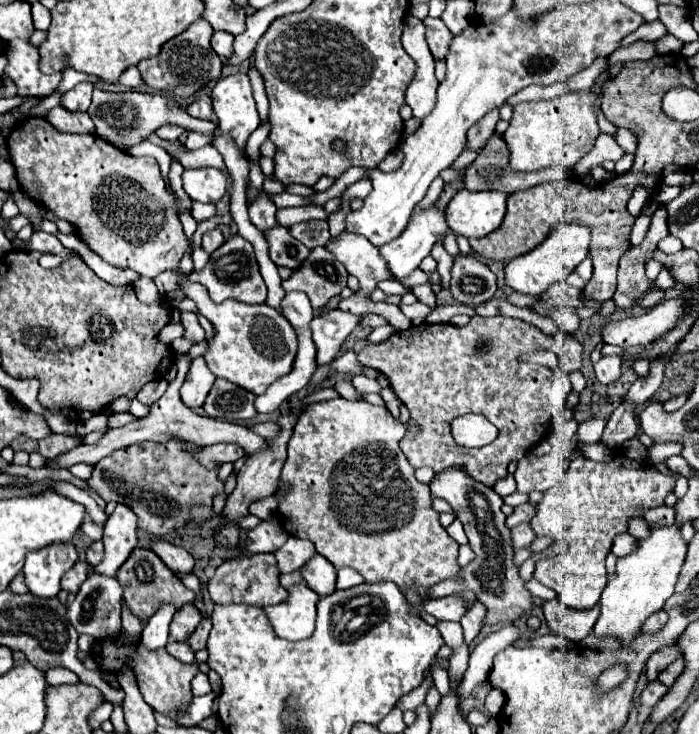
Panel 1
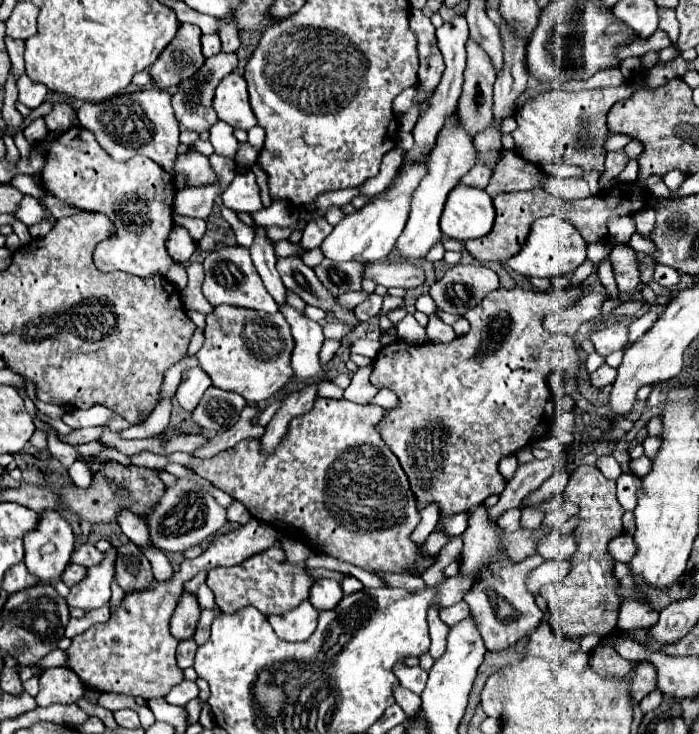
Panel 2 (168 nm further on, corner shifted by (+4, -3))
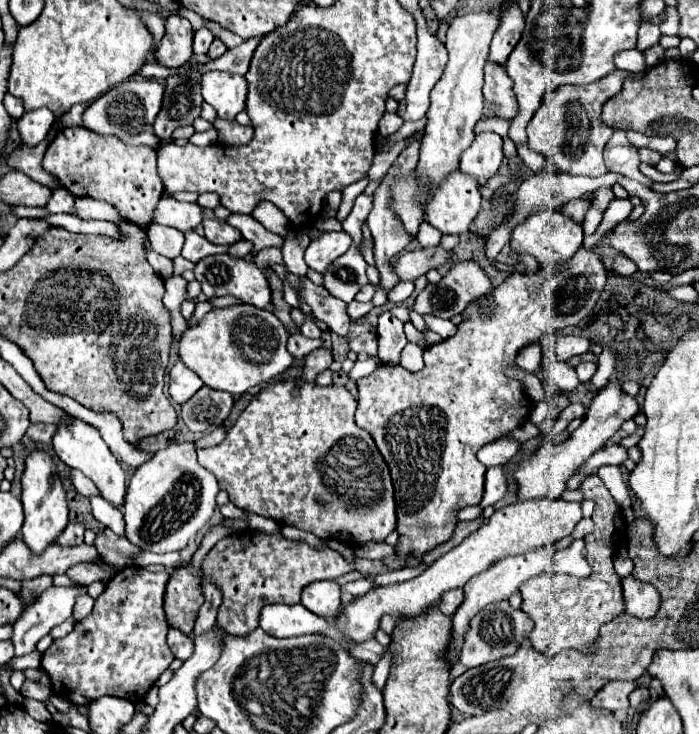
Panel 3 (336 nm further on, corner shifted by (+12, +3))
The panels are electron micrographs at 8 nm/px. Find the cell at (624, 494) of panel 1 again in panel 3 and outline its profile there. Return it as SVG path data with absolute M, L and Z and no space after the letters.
M590 475L580 489L584 491L586 499L592 499L596 503L592 515L596 529L586 537L586 561L592 565L592 575L586 579L578 579L572 575L536 577L536 581L528 581L528 585L520 589L522 611L534 621L534 629L528 635L528 641L536 651L540 651L546 657L552 657L564 649L590 653L596 639L600 637L600 627L624 613L620 577L612 567L612 555L624 539L626 525L620 517L616 501L612 499L610 491L598 475Z

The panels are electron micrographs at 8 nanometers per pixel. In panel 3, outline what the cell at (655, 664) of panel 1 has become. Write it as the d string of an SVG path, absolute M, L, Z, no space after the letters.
M612 681L604 689L600 689L590 705L596 709L606 709L606 711L624 711L628 709L628 695L636 689L636 683L632 681Z

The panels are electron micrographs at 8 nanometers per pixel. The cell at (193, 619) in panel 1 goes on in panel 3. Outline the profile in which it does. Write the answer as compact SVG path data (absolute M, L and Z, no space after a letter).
M190 565L176 567L170 573L164 593L164 611L170 627L180 629L186 635L192 635L198 609L204 603L202 593L202 575L194 573Z

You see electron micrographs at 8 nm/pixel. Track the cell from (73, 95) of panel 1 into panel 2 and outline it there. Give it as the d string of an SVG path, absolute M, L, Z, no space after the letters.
M66 101L54 103L52 111L44 117L50 131L68 131L74 125L74 119L76 119L76 109Z

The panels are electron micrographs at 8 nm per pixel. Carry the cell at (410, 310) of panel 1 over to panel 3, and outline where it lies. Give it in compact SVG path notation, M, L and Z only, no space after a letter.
M382 313L378 321L378 359L384 365L398 365L400 353L406 347L406 335L404 335L404 323L398 321L392 313Z

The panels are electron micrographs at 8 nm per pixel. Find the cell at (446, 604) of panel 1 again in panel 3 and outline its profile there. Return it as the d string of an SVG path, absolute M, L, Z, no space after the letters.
M462 587L460 589L450 589L448 593L444 593L444 597L440 601L440 611L452 615L462 605L462 601L464 601L464 589Z

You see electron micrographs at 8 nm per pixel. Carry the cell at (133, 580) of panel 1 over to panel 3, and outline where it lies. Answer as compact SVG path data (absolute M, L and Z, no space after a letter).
M104 529L96 535L94 547L98 549L98 553L102 555L104 561L116 565L118 569L124 569L128 565L132 565L132 553L140 551L136 549L136 545L132 545L124 535L116 535L110 529Z

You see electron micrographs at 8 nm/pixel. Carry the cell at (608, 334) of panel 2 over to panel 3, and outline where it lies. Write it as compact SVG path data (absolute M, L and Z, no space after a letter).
M566 335L566 337L556 337L554 343L554 355L558 361L568 361L574 355L584 355L588 349L590 349L590 341L586 337Z

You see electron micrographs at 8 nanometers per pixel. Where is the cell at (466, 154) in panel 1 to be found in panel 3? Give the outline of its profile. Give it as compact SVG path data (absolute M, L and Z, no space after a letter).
M480 133L460 155L460 171L474 175L478 185L484 187L486 181L498 173L502 159L502 137L496 133Z

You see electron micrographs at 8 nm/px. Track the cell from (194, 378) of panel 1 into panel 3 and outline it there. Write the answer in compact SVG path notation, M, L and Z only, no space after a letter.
M176 361L170 369L168 393L176 403L186 403L202 385L202 379L196 373L192 373L182 361Z

